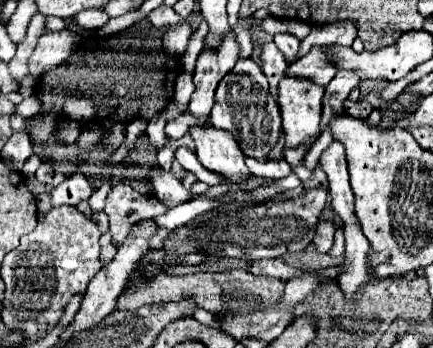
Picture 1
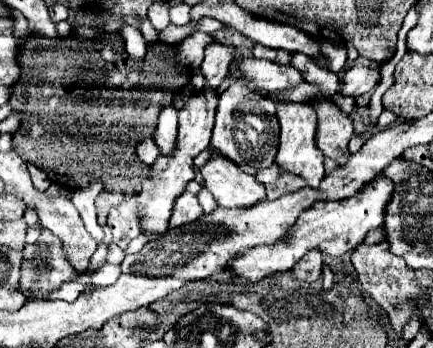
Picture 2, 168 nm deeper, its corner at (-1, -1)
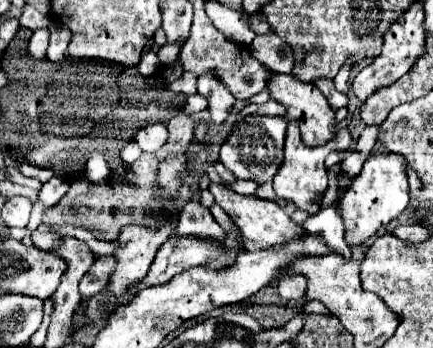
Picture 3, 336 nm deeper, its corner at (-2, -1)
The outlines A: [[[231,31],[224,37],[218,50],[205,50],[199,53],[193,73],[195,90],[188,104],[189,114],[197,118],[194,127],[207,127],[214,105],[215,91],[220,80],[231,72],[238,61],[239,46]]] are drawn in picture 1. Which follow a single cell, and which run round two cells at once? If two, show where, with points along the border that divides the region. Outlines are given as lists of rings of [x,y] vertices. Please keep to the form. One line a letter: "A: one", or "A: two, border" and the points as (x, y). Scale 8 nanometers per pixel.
A: one

